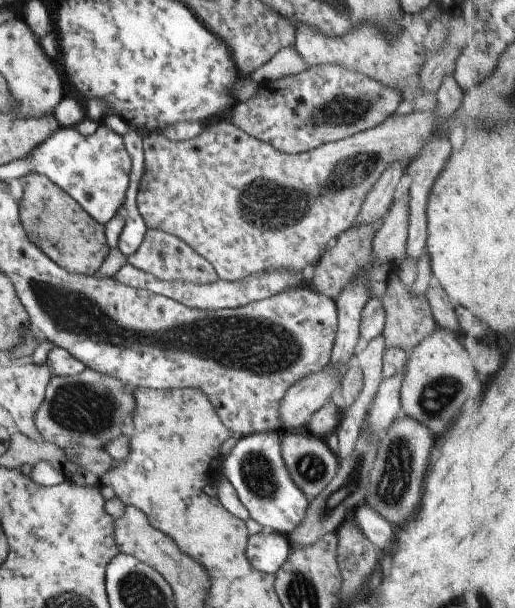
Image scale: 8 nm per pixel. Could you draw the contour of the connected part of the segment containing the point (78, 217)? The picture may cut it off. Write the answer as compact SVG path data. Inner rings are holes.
M30 173L23 177L17 189L23 193L19 200L19 223L27 237L47 257L69 273L94 275L109 255L105 227L91 219L91 215L66 191L53 183L46 175Z

